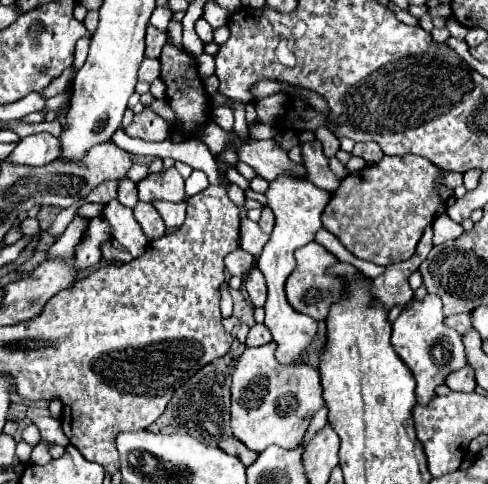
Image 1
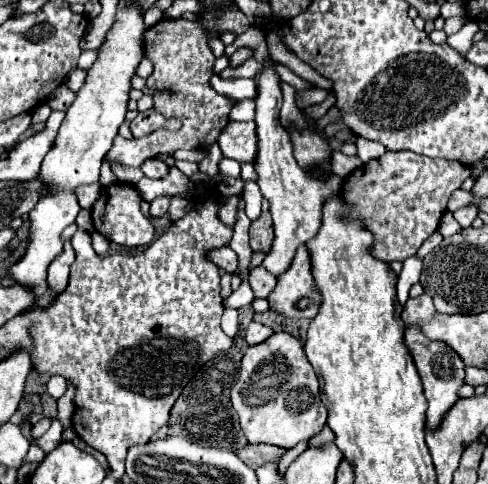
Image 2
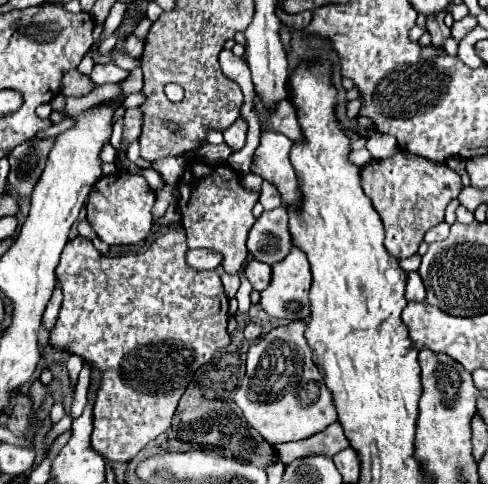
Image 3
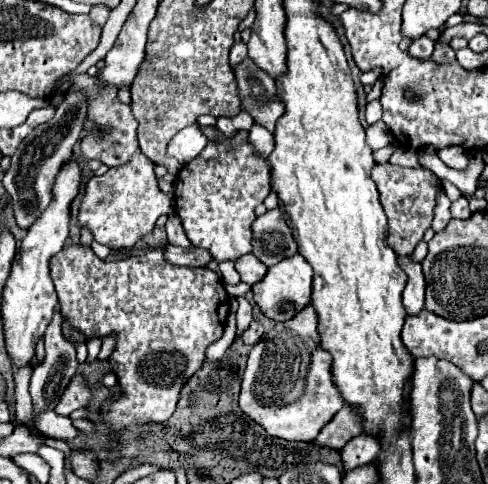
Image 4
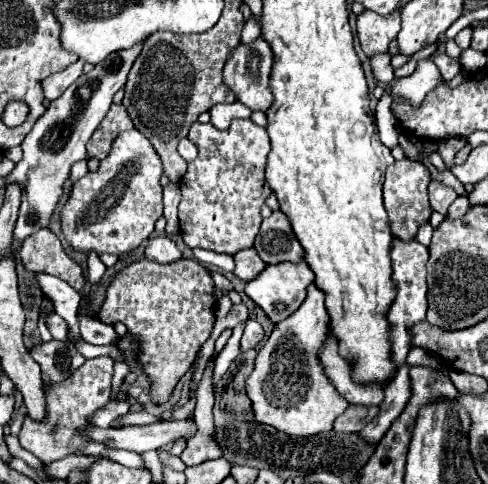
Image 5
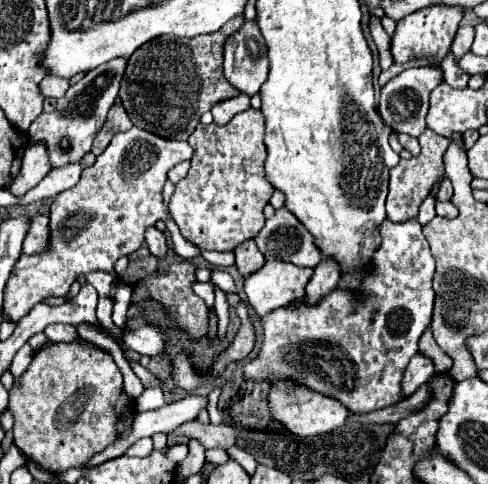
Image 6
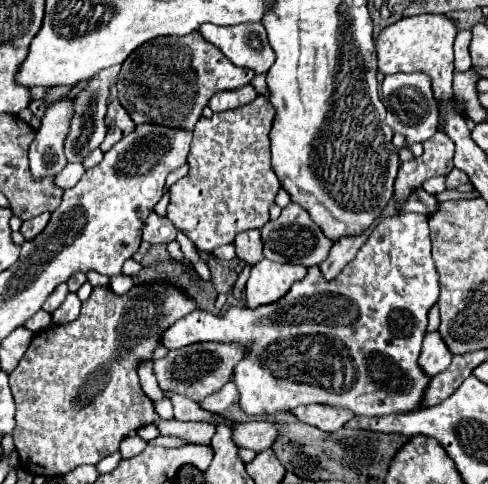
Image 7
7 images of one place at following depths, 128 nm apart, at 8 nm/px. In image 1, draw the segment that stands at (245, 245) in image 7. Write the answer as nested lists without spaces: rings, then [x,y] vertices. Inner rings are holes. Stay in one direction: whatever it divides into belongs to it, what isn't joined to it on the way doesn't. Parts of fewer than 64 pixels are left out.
[[[254,268],[248,278],[246,278],[246,292],[254,304],[254,308],[260,308],[266,302],[266,284],[264,284],[264,276],[258,268]]]

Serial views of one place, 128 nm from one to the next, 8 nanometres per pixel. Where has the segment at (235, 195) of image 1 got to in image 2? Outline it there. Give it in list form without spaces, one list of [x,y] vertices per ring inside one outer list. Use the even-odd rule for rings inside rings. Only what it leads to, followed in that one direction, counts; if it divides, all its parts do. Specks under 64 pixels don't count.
[[[240,196],[240,202],[238,202],[238,218],[236,218],[234,236],[232,236],[232,242],[230,242],[230,246],[234,248],[234,252],[240,256],[240,268],[238,268],[236,274],[242,274],[248,268],[248,262],[250,262],[252,248],[248,246],[248,228],[250,228],[250,218],[244,212],[244,200]]]

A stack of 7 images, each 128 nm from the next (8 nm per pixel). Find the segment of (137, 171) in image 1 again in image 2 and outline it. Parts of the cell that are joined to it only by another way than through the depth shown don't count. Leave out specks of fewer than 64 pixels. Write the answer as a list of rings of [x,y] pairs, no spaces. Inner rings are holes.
[[[152,158],[152,160],[146,160],[146,162],[140,166],[140,170],[142,170],[144,176],[148,176],[148,178],[158,178],[158,176],[164,176],[164,172],[168,172],[168,166],[166,166],[162,160]]]

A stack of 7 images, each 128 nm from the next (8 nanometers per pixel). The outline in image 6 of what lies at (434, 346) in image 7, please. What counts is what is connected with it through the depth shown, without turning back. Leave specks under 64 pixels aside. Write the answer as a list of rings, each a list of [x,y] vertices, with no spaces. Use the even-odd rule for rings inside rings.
[[[416,354],[410,364],[406,366],[404,370],[404,380],[402,380],[402,394],[400,394],[400,400],[412,396],[422,384],[428,382],[428,378],[434,374],[434,364],[422,356],[422,354]]]

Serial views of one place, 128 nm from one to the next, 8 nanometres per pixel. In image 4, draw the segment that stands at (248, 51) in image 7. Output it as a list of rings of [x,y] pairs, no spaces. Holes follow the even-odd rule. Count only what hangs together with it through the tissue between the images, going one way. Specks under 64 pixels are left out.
[[[248,58],[234,68],[234,76],[242,98],[242,110],[246,110],[256,124],[274,134],[276,120],[284,114],[284,104],[276,94],[276,84]]]

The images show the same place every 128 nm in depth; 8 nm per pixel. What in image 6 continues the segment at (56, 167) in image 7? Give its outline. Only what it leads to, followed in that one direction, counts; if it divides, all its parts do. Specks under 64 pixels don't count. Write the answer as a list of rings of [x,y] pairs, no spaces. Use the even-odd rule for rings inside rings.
[[[32,144],[24,150],[22,168],[20,168],[18,176],[12,180],[8,192],[14,196],[24,196],[48,172],[50,172],[50,164],[48,164],[48,152],[46,152],[44,144]]]

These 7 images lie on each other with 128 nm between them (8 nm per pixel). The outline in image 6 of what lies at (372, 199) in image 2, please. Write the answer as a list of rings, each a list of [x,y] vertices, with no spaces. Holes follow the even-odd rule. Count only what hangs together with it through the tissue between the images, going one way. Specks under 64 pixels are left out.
[[[432,130],[422,132],[422,136],[418,140],[420,140],[420,146],[422,146],[420,156],[400,160],[398,166],[394,166],[390,170],[390,186],[388,186],[390,192],[388,192],[388,198],[386,198],[386,214],[388,214],[388,220],[392,220],[392,222],[406,222],[406,220],[416,218],[418,208],[424,202],[424,198],[428,196],[432,184],[444,172],[442,156],[444,156],[444,148],[448,148],[450,140],[444,138],[444,136],[438,136]]]

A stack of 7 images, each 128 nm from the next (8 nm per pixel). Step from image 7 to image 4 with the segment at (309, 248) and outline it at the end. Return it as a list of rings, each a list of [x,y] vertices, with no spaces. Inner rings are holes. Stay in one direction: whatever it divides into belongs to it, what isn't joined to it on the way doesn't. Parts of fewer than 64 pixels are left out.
[[[280,208],[268,210],[266,214],[256,218],[256,222],[252,224],[252,246],[252,254],[266,266],[274,266],[298,252]]]

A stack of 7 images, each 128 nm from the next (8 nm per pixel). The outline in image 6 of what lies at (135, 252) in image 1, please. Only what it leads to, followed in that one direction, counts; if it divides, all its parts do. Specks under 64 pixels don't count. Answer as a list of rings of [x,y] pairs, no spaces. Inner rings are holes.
[[[136,126],[118,132],[96,158],[94,166],[82,170],[80,182],[56,196],[50,208],[50,248],[36,256],[22,254],[14,264],[4,290],[4,314],[12,322],[18,322],[42,298],[68,298],[76,276],[94,270],[114,274],[114,262],[120,256],[136,252],[144,242],[144,232],[158,220],[164,220],[170,232],[178,230],[162,200],[162,186],[166,172],[178,162],[190,160],[192,154],[194,150],[188,142],[164,140]]]

